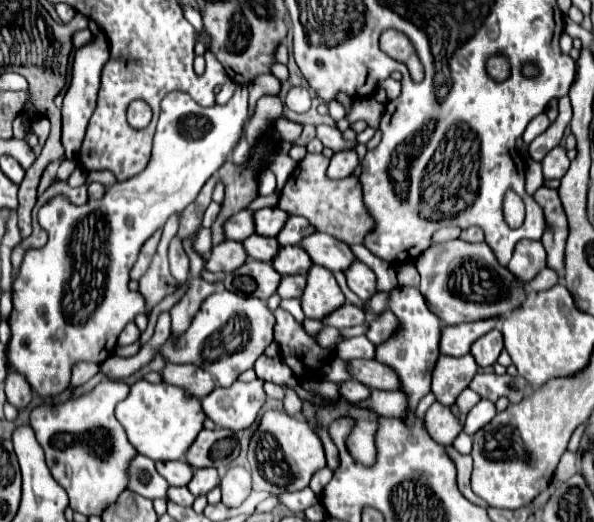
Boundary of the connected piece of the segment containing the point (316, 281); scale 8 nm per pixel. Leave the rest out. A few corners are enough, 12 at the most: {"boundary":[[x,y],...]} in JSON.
{"boundary":[[311,266],[301,296],[305,316],[323,320],[345,296],[333,274]]}

